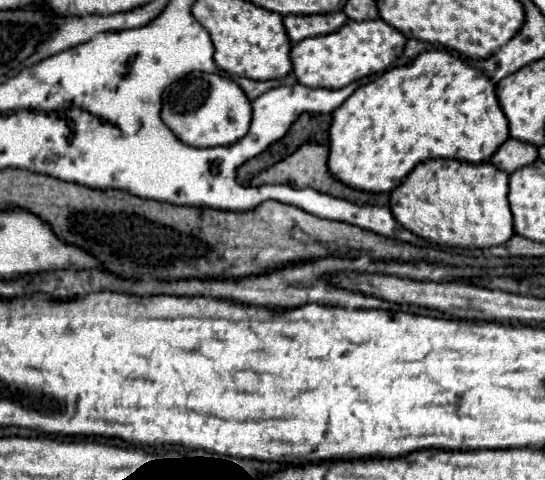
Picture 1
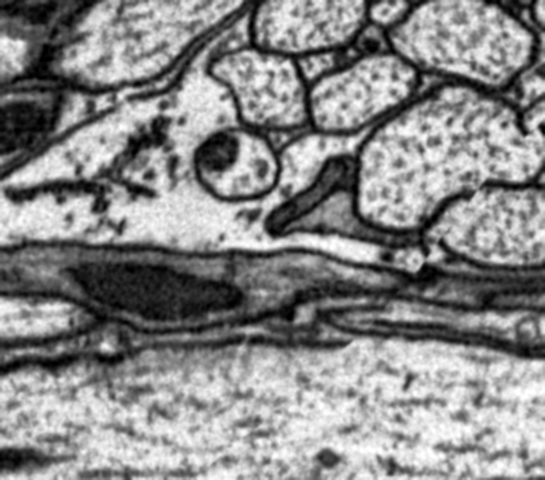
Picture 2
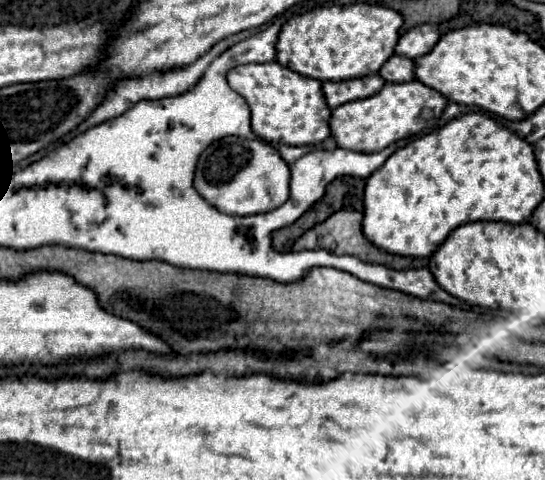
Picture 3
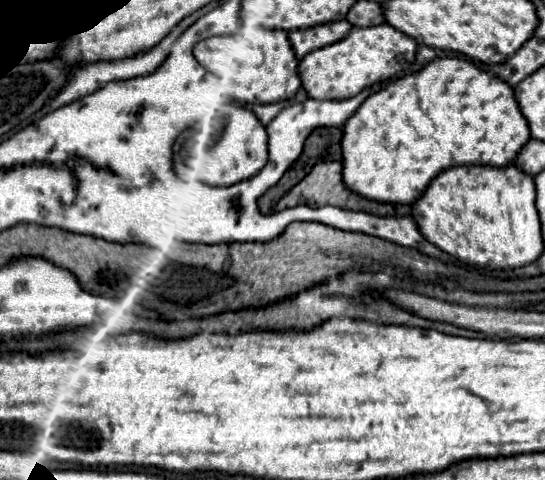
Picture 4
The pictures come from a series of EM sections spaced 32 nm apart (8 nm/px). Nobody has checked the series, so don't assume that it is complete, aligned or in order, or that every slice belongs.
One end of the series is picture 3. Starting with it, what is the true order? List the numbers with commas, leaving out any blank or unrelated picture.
3, 4, 1, 2

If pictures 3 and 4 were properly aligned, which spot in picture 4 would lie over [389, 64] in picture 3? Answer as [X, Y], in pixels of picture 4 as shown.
[358, 8]

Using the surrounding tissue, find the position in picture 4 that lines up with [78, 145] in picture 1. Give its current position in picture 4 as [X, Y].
[86, 196]

